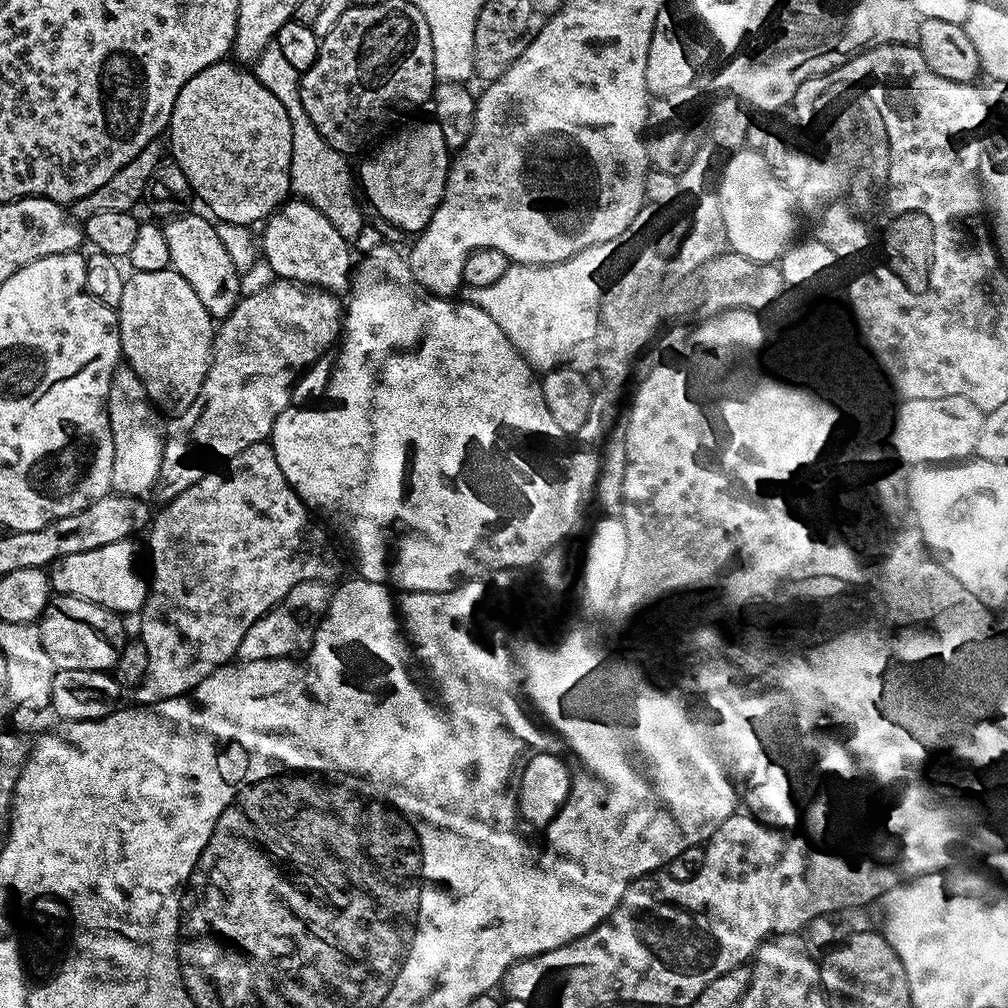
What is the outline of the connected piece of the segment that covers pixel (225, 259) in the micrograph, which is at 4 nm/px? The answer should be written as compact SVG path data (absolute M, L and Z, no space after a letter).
M194 215L178 216L163 225L166 246L170 246L170 268L190 282L194 294L198 294L198 302L206 306L213 318L223 318L236 309L237 302L242 298L242 274L234 262L230 262L230 254L226 254L226 246L222 246L222 238L218 238L216 224L207 215Z

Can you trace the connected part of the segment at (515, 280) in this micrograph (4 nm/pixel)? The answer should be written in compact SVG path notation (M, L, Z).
M602 242L557 264L509 263L506 274L494 286L465 287L462 296L467 303L486 310L502 326L506 338L510 338L537 373L543 374L551 368L595 369L600 300L605 289L602 280L600 284L600 275L611 262L616 247L613 242Z

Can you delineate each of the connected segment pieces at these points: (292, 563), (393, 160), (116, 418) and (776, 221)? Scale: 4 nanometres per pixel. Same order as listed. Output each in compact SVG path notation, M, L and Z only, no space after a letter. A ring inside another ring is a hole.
M271 443L255 444L242 450L242 454L227 461L226 466L219 470L205 472L202 479L194 482L194 486L190 486L182 494L167 501L161 508L164 509L155 513L154 523L147 533L147 535L149 534L148 546L152 550L153 556L152 572L150 568L148 597L144 607L138 613L138 619L140 619L138 638L146 646L146 655L149 656L150 662L146 665L146 678L142 678L142 682L134 689L136 704L153 704L162 702L166 698L187 696L198 686L198 682L202 682L202 678L210 678L210 674L214 674L214 670L218 670L224 664L231 664L237 659L242 646L242 638L246 638L246 630L250 630L250 626L254 626L254 622L258 622L258 618L265 616L276 604L281 604L286 598L286 594L290 594L290 590L294 590L294 586L304 584L307 580L333 582L332 580L341 579L340 556L336 553L336 548L332 545L327 530L312 517L315 515L304 503L304 499L293 490L290 482L286 482L286 474L282 474L282 466L278 466L278 458L274 454Z
M428 118L421 124L412 124L392 136L380 149L358 170L358 184L364 187L364 196L376 207L376 216L398 227L405 234L419 234L430 222L434 210L444 193L446 178L450 167L450 149L446 146L446 138L442 138L442 130L435 119Z
M128 363L117 364L108 391L108 417L114 438L113 493L144 498L155 489L166 439L166 428L160 425L159 415L161 413L146 394L146 386L142 386L142 378L134 374Z
M745 146L725 160L718 195L728 248L742 254L742 258L775 264L798 236L797 197L770 170L763 151Z

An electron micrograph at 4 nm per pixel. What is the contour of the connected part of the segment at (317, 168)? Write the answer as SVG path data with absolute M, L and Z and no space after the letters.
M273 42L264 48L262 54L254 62L254 75L266 86L266 90L282 102L282 106L286 107L287 117L290 118L292 192L299 199L310 201L337 227L338 234L349 242L354 242L358 234L366 227L366 220L352 196L354 174L353 171L352 174L350 172L347 162L349 159L345 153L334 150L310 122L309 115L306 114L301 102L300 74Z

